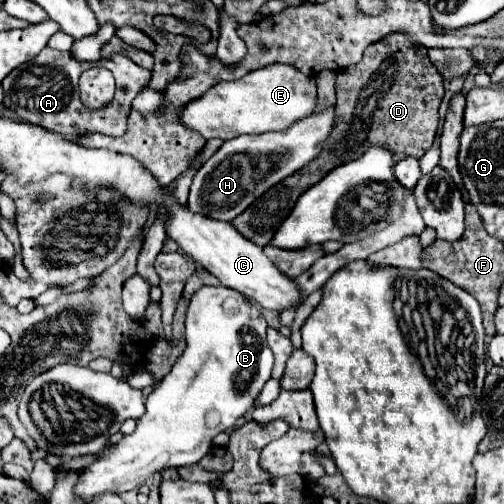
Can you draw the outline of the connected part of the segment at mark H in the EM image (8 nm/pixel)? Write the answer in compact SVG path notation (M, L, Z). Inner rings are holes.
M334 107L316 111L312 117L300 119L286 131L278 133L260 133L260 135L242 135L226 141L196 173L188 197L188 207L192 213L200 213L210 219L232 223L254 199L258 199L272 185L280 183L284 177L292 175L296 169L312 161L328 133L332 131Z

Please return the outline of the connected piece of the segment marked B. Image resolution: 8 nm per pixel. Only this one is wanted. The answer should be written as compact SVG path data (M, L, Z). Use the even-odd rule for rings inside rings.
M222 285L198 289L192 295L186 313L186 343L188 345L172 371L148 395L146 413L136 421L136 431L124 435L120 443L102 449L98 453L98 459L92 465L84 467L72 489L80 501L90 503L102 493L120 495L140 487L154 473L160 473L170 467L178 469L184 465L198 463L212 447L212 439L222 431L230 431L236 421L254 407L260 389L270 379L274 357L266 343L266 319L260 315L258 307L252 301L248 301L242 293Z

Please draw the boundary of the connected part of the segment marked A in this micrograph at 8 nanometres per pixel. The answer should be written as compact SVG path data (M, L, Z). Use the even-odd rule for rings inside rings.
M44 47L34 59L26 61L18 69L14 69L2 81L2 87L4 87L2 103L10 111L14 111L22 121L28 121L32 125L40 125L44 129L60 133L66 139L76 139L78 135L84 135L84 133L104 133L110 137L120 137L126 131L126 115L128 115L132 99L144 89L144 85L148 85L150 79L152 79L152 73L148 69L128 61L122 55L114 55L110 59L100 59L100 63L80 63L70 53ZM96 65L112 71L112 75L116 79L116 95L108 107L100 109L98 113L92 113L92 111L84 109L84 105L76 93L76 85L78 85L80 75L86 69L96 67Z

